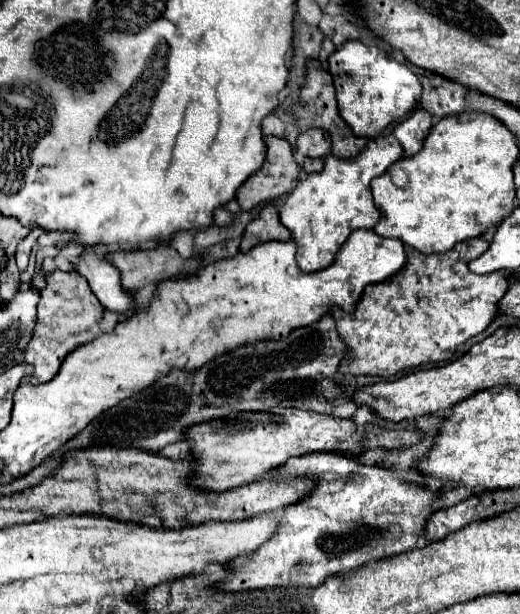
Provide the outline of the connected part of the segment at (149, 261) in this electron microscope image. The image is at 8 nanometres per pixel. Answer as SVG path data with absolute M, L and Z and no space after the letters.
M172 247L118 251L108 257L122 273L126 289L140 289L152 281L162 281L178 273L194 273L200 267L198 259L182 259Z

